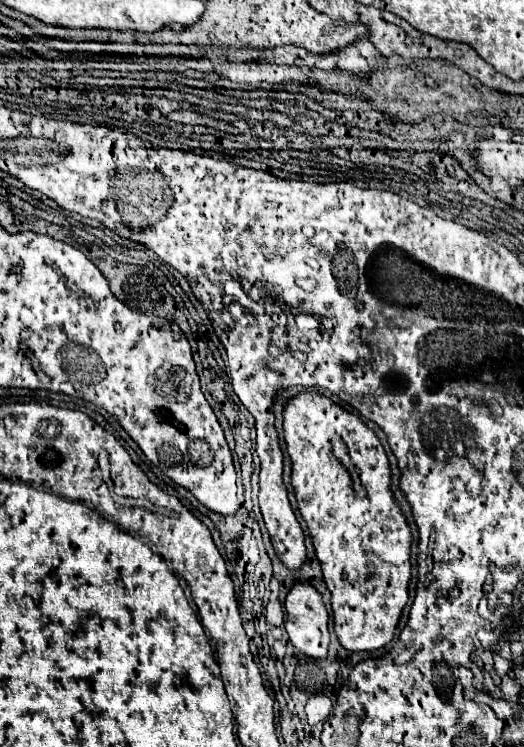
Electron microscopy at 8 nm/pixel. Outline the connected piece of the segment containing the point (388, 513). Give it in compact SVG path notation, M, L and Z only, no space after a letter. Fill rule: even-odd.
M307 390L289 400L283 412L283 430L287 452L293 462L291 484L295 488L299 512L307 522L307 528L313 538L317 560L323 568L323 580L331 592L331 608L333 608L333 626L339 642L353 652L359 650L377 650L391 642L395 634L395 626L399 622L401 610L409 600L409 580L411 580L411 542L413 534L407 524L407 518L399 504L395 502L395 494L391 490L391 468L385 448L371 428L363 424L363 420L341 406L337 406L331 398ZM337 434L347 446L347 452L359 470L361 486L367 496L357 498L349 472L332 454L331 436Z

